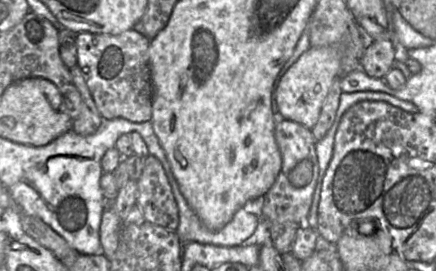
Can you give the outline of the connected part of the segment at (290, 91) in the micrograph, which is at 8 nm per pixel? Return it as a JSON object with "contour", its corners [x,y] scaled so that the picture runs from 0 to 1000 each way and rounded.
{"contour":[[[759,170],[711,173],[702,185],[654,266],[633,325],[633,380],[644,428],[713,480],[729,446],[764,295],[773,288],[780,225],[780,188]]]}

